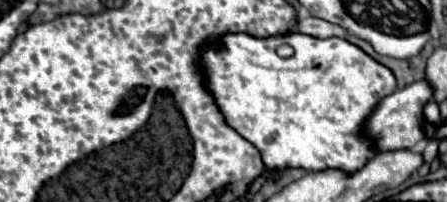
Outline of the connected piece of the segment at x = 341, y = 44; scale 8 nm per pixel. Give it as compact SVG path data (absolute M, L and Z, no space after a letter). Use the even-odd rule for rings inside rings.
M298 31L264 39L248 33L226 33L222 35L222 43L208 41L200 47L198 65L202 71L202 83L214 97L226 123L262 153L264 177L288 167L300 167L306 171L358 171L376 153L372 143L362 135L364 119L372 113L380 97L396 91L392 71L368 57L360 47L348 43L346 39L318 39ZM282 43L294 49L292 57L282 59L276 53Z

